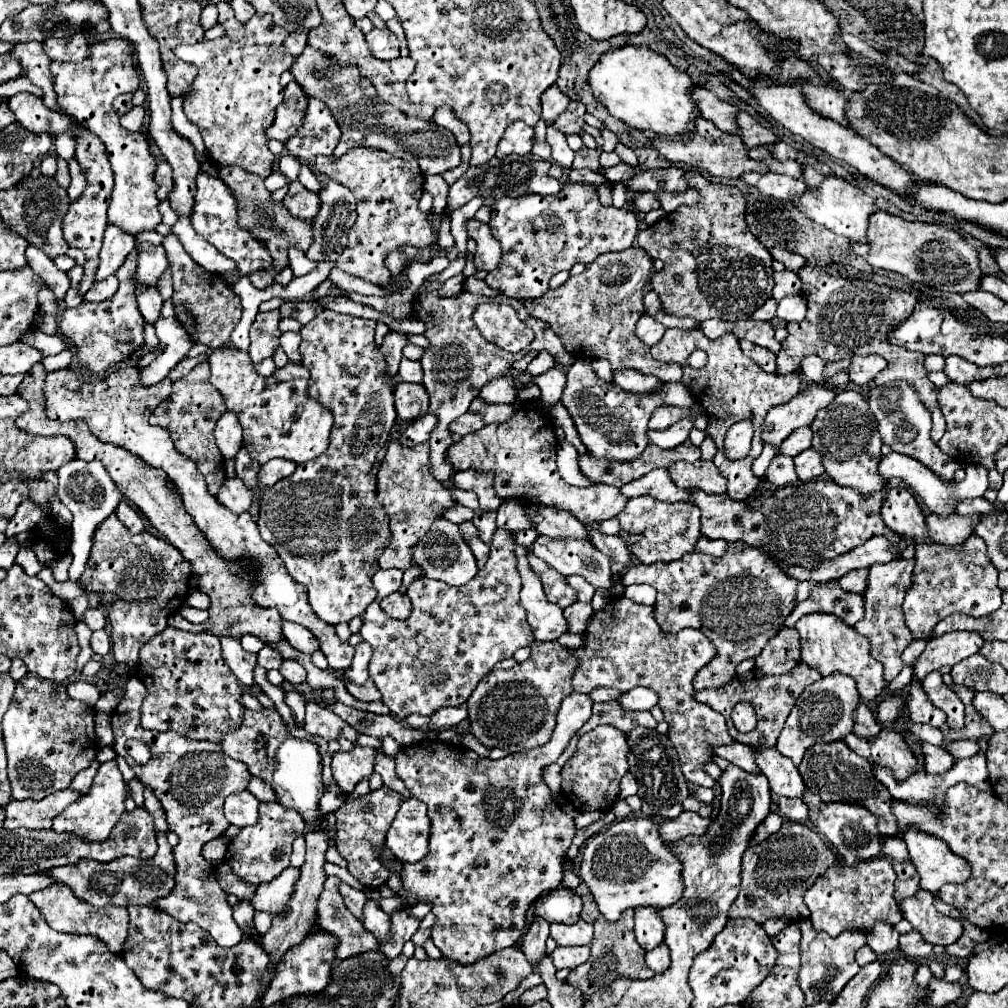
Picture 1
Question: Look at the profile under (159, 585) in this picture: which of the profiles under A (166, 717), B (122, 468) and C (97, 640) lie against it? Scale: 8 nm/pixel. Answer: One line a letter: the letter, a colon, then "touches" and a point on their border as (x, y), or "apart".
A: touches (144, 646)
B: touches (180, 551)
C: touches (111, 639)

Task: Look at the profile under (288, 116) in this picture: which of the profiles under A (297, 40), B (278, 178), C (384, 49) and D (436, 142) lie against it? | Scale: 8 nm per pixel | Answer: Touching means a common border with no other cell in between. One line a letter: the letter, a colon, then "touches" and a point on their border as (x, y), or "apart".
A: apart
B: apart
C: apart
D: touches (302, 89)

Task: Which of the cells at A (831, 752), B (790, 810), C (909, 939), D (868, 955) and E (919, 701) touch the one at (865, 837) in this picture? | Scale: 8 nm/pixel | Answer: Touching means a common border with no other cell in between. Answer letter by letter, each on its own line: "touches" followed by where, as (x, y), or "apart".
A: touches (851, 804)
B: touches (808, 808)
C: apart
D: apart
E: apart

